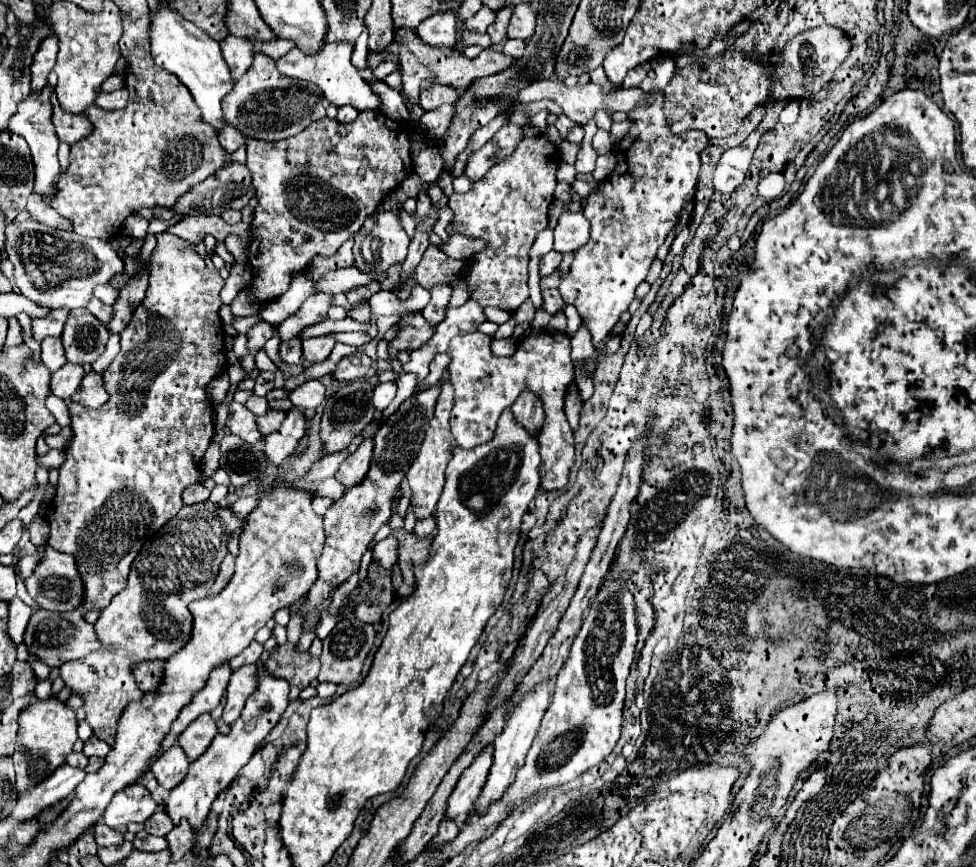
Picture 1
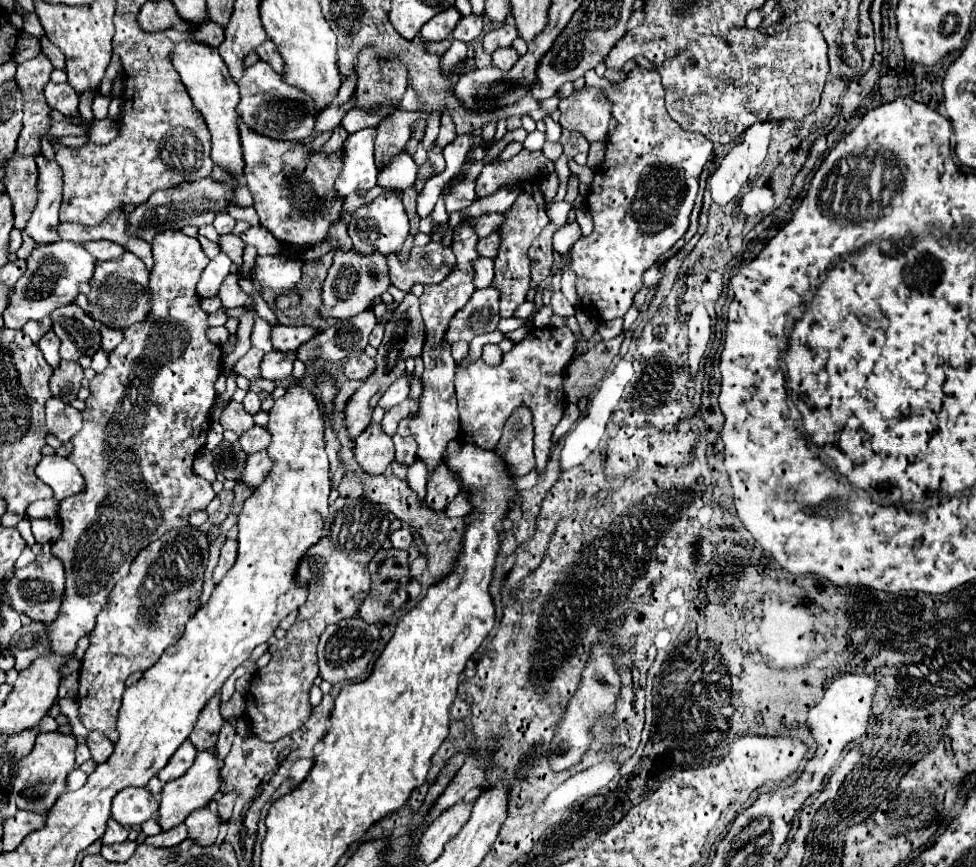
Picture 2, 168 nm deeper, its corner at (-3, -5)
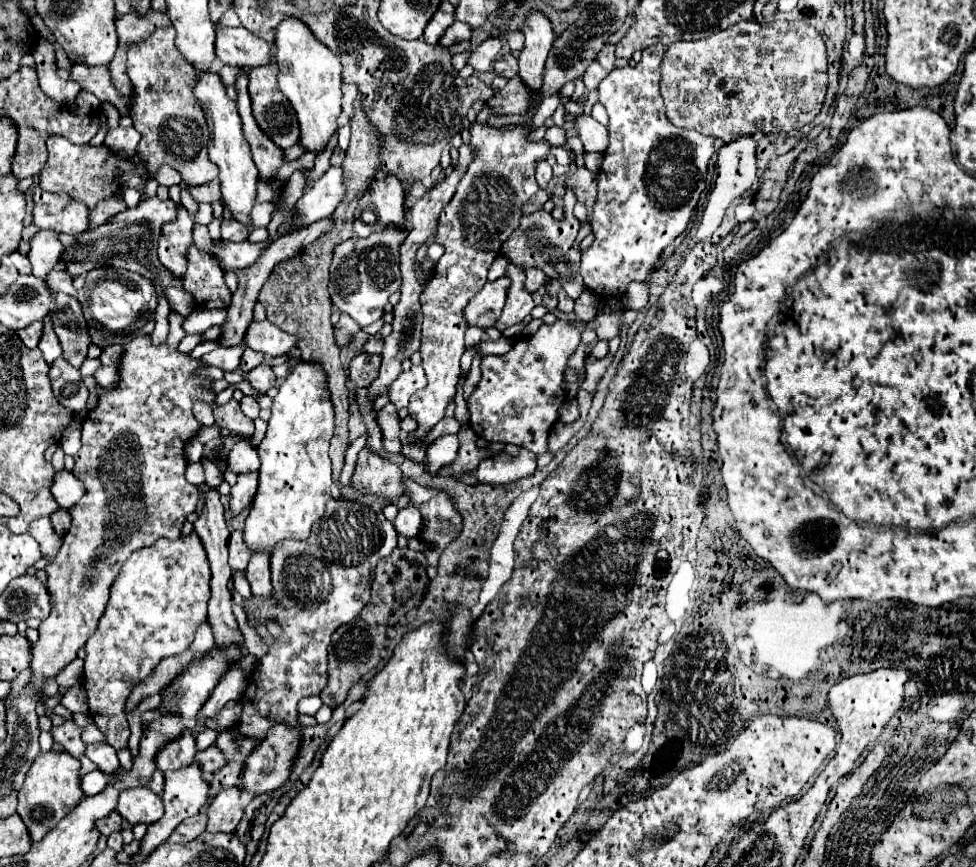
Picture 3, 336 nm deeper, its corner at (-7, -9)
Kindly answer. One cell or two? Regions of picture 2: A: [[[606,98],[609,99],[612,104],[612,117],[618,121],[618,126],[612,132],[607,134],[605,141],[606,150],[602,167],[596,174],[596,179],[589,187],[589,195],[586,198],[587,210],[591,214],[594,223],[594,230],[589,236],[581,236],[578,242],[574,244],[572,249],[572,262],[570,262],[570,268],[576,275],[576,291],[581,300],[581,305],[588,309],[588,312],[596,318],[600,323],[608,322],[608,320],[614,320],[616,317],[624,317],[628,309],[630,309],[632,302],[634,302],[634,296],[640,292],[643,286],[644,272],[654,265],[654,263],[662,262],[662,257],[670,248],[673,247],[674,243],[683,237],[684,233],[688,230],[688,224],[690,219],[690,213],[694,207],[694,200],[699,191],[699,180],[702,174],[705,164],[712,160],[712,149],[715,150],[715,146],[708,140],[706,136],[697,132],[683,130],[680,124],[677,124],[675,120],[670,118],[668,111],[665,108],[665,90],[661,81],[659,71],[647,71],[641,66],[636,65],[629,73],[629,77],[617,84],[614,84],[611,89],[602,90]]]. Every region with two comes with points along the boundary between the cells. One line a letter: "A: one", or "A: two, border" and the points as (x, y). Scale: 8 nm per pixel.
A: one

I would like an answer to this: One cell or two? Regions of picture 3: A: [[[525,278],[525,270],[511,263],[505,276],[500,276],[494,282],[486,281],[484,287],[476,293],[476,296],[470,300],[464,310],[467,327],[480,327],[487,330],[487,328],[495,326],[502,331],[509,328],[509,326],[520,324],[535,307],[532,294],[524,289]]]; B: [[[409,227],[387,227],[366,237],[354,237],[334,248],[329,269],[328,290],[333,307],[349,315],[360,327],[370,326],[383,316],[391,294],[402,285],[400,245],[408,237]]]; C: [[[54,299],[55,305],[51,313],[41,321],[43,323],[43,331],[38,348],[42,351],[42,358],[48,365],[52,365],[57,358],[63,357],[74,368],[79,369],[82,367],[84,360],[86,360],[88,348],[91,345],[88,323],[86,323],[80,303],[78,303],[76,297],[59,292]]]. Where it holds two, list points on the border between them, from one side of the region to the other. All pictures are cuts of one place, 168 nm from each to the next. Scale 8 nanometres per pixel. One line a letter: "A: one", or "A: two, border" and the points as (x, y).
A: two, border (507, 274), (511, 281), (504, 305), (495, 321), (495, 325)
B: one
C: two, border (49, 315), (53, 332), (59, 341), (63, 356)

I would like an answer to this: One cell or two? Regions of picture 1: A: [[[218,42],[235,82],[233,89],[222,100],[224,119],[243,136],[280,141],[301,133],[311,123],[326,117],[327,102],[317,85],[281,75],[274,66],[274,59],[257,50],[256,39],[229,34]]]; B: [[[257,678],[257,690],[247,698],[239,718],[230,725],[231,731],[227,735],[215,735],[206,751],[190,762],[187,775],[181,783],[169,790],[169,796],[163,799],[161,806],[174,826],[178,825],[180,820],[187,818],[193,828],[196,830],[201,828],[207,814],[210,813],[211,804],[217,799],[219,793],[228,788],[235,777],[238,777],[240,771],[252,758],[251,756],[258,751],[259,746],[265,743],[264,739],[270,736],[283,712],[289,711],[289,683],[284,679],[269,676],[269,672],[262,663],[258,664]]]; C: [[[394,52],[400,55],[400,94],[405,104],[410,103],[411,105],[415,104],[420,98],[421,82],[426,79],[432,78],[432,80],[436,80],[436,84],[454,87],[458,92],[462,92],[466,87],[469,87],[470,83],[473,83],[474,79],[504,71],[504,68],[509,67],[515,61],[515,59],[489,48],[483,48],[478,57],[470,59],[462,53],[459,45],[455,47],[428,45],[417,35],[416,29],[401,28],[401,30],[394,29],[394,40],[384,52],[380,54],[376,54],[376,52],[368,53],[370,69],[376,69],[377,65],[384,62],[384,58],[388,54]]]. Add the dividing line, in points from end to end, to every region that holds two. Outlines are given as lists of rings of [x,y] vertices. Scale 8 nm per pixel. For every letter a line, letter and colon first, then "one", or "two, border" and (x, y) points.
A: two, border (256, 48), (253, 52), (251, 64), (235, 82)
B: one
C: one

